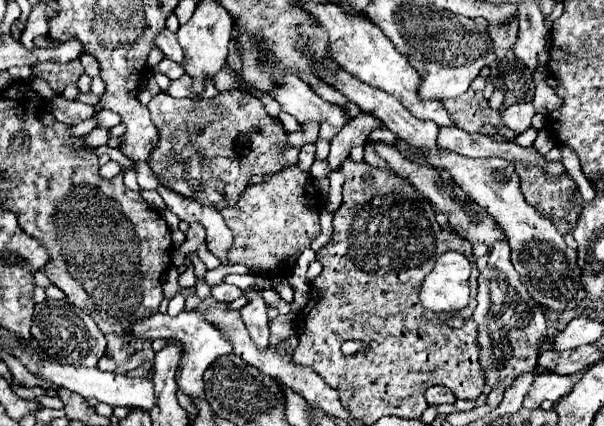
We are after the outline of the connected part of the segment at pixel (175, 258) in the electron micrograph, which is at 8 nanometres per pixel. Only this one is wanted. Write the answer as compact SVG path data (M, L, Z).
M191 224L185 243L174 250L172 254L172 264L179 267L183 264L184 256L190 254L197 254L199 246L205 242L205 230L199 224Z

